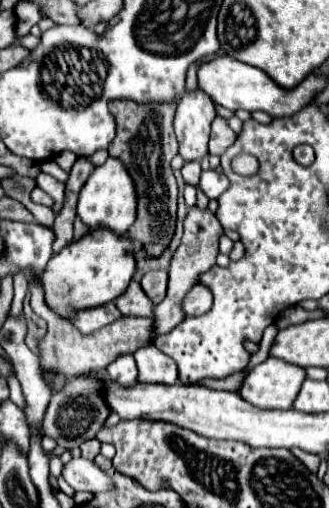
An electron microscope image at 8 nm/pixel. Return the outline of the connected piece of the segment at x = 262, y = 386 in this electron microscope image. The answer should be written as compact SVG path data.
M267 357L263 363L253 367L243 381L239 395L265 409L289 409L305 381L305 371L297 365L289 365L281 359Z

